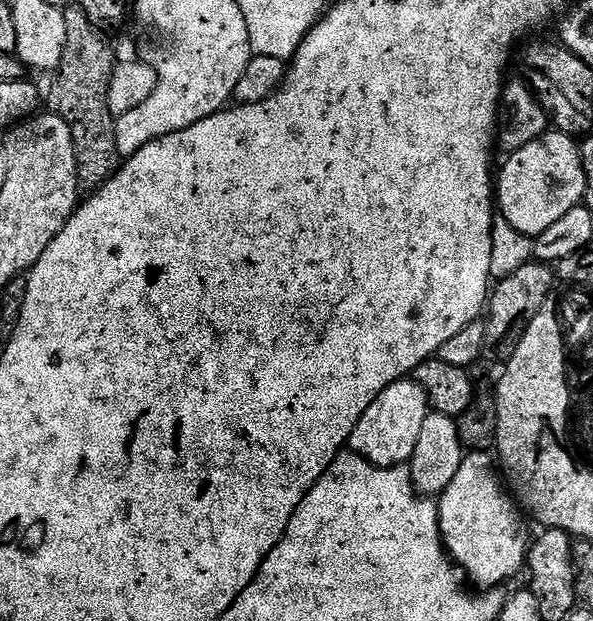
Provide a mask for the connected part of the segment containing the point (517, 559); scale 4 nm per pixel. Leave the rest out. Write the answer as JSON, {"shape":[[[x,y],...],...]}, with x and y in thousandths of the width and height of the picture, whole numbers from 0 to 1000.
{"shape":[[[793,726],[781,738],[769,768],[762,768],[737,805],[737,813],[745,873],[752,876],[761,902],[789,932],[793,924],[794,936],[813,944],[808,947],[838,947],[879,913],[882,918],[890,900],[890,866],[880,850],[884,829],[875,812],[857,795],[831,731]]]}

